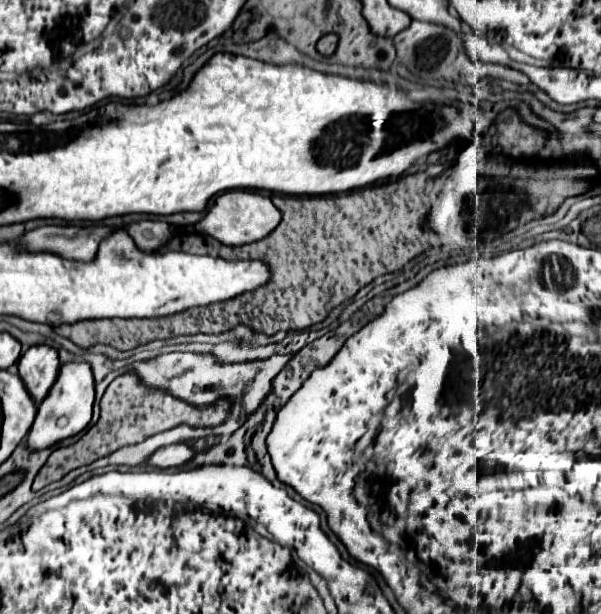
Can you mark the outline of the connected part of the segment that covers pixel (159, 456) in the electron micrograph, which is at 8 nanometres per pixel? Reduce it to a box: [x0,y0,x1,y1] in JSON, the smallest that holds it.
[150,443,196,467]

